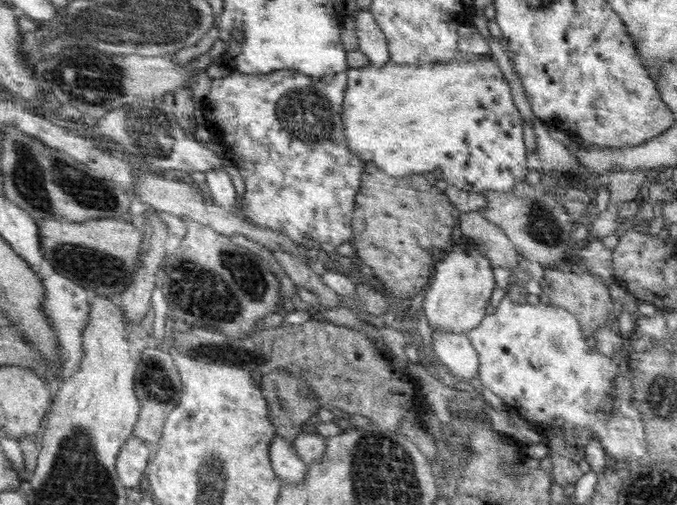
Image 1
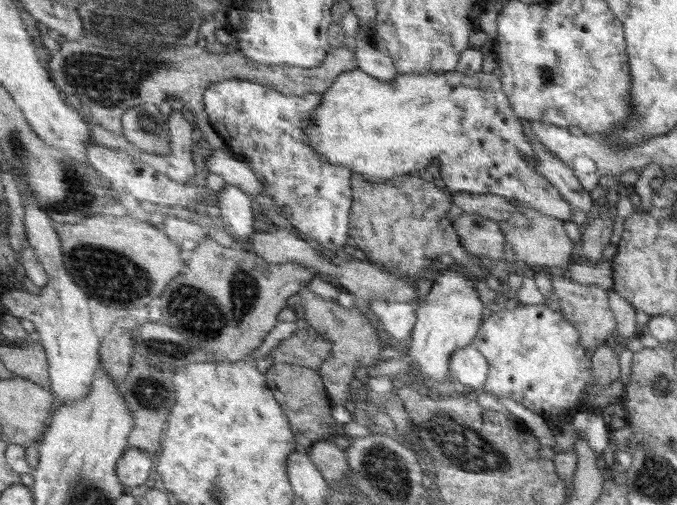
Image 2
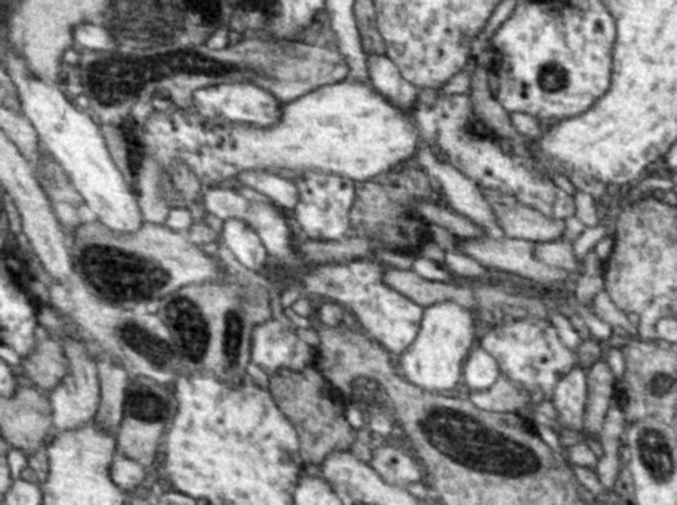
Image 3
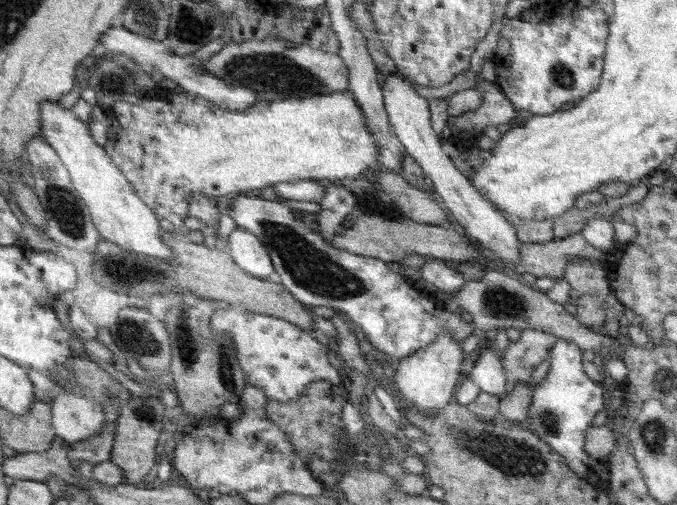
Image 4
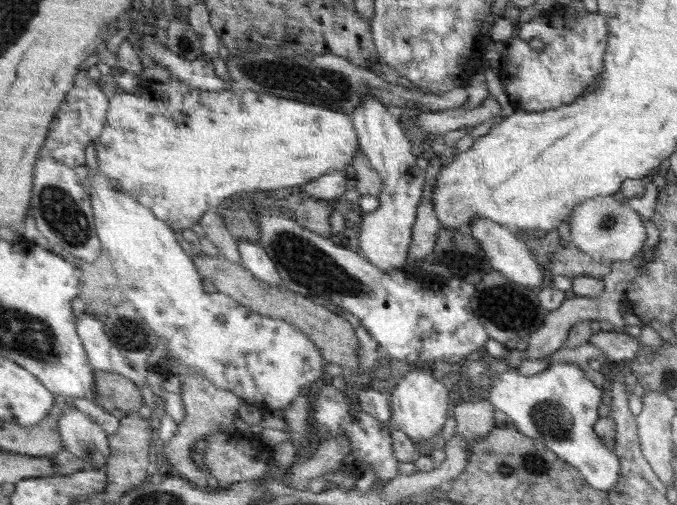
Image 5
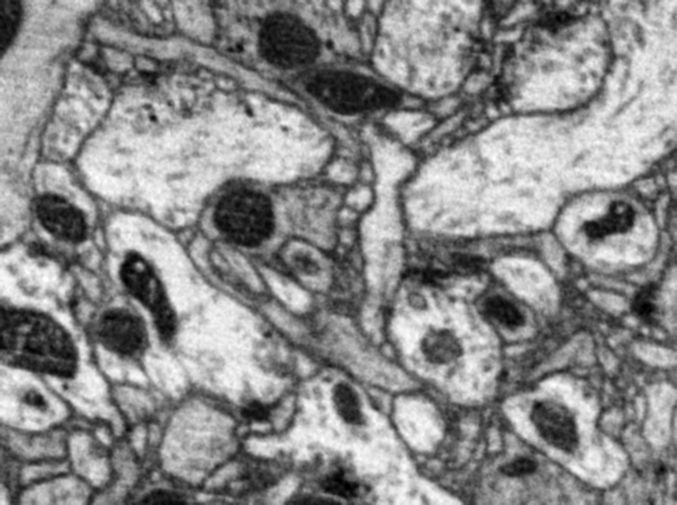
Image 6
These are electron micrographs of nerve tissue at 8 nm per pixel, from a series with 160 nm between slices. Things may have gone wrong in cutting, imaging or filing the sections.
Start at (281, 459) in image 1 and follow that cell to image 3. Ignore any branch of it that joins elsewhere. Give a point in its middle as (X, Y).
(316, 500)

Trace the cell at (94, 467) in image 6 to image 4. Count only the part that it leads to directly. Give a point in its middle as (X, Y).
(77, 418)

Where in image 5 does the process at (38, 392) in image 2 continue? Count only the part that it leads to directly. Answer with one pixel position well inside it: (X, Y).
(44, 440)

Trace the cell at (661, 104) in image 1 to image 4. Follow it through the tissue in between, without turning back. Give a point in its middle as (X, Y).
(552, 55)

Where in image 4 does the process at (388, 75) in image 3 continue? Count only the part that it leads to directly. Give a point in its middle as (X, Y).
(410, 113)

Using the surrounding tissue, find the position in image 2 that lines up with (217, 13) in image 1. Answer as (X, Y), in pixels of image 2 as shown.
(214, 7)

